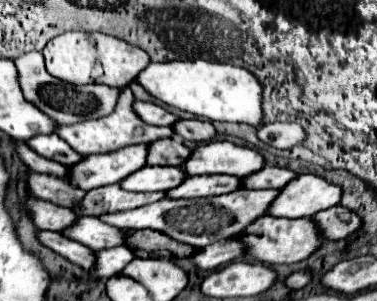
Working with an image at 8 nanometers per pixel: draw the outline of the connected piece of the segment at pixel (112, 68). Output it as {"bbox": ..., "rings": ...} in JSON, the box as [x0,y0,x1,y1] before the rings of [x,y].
{"bbox":[44,33,150,87],"rings":[[[62,33],[54,37],[46,47],[44,47],[44,59],[46,59],[46,69],[54,77],[72,83],[72,85],[86,85],[86,83],[102,83],[108,87],[128,87],[142,69],[148,67],[150,55],[136,47],[130,45],[122,39],[116,39],[112,35],[104,33]]]}

